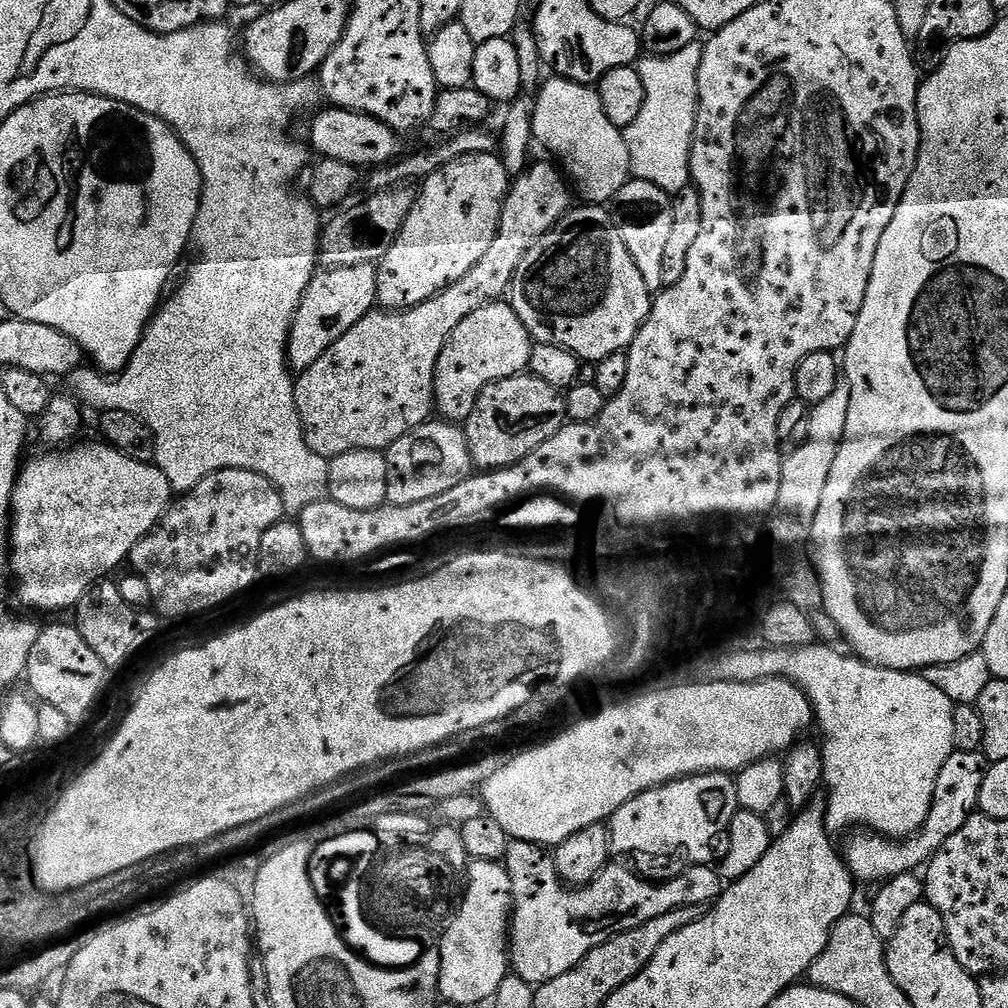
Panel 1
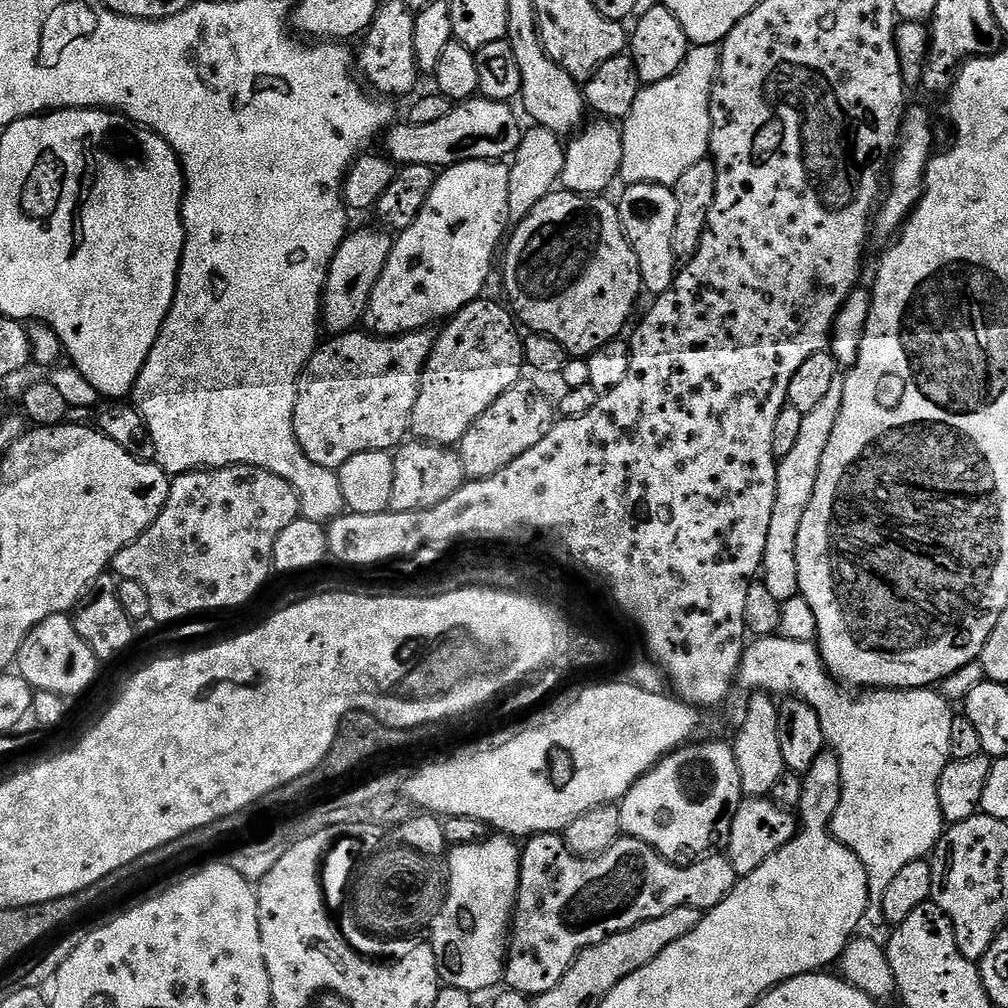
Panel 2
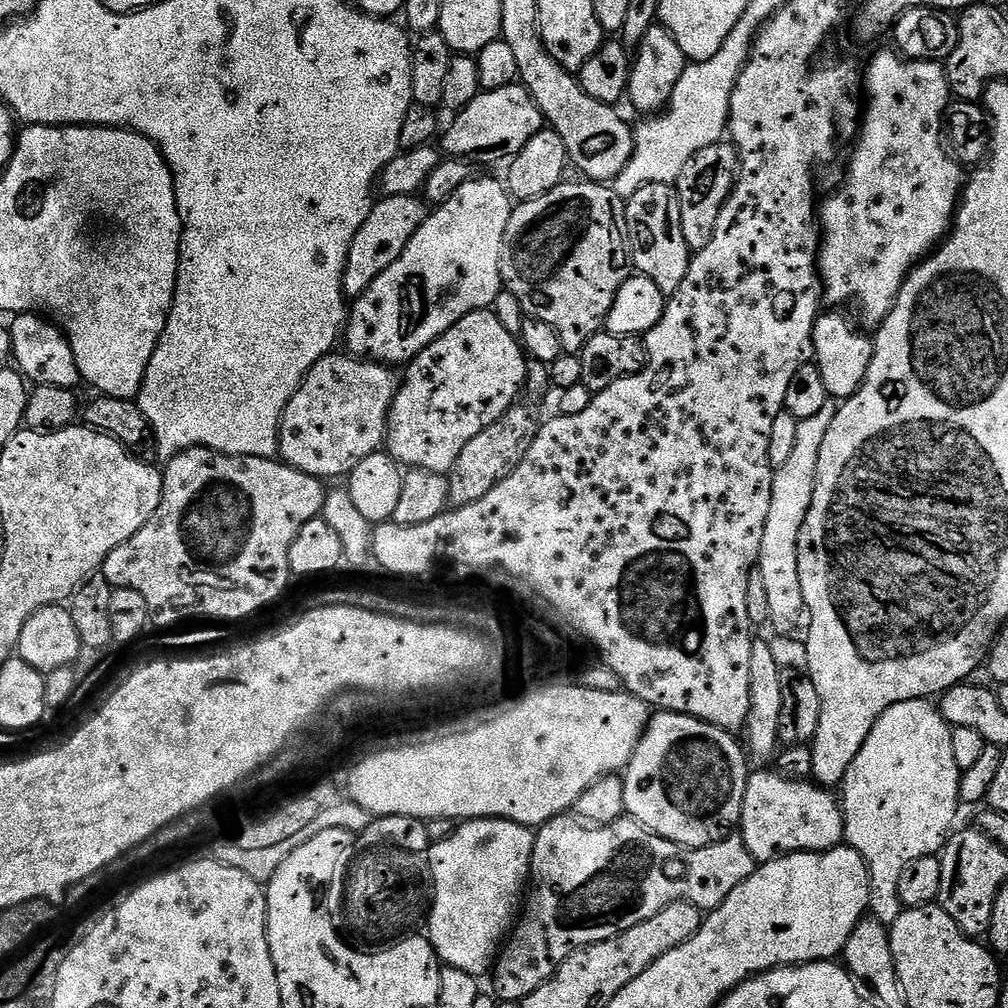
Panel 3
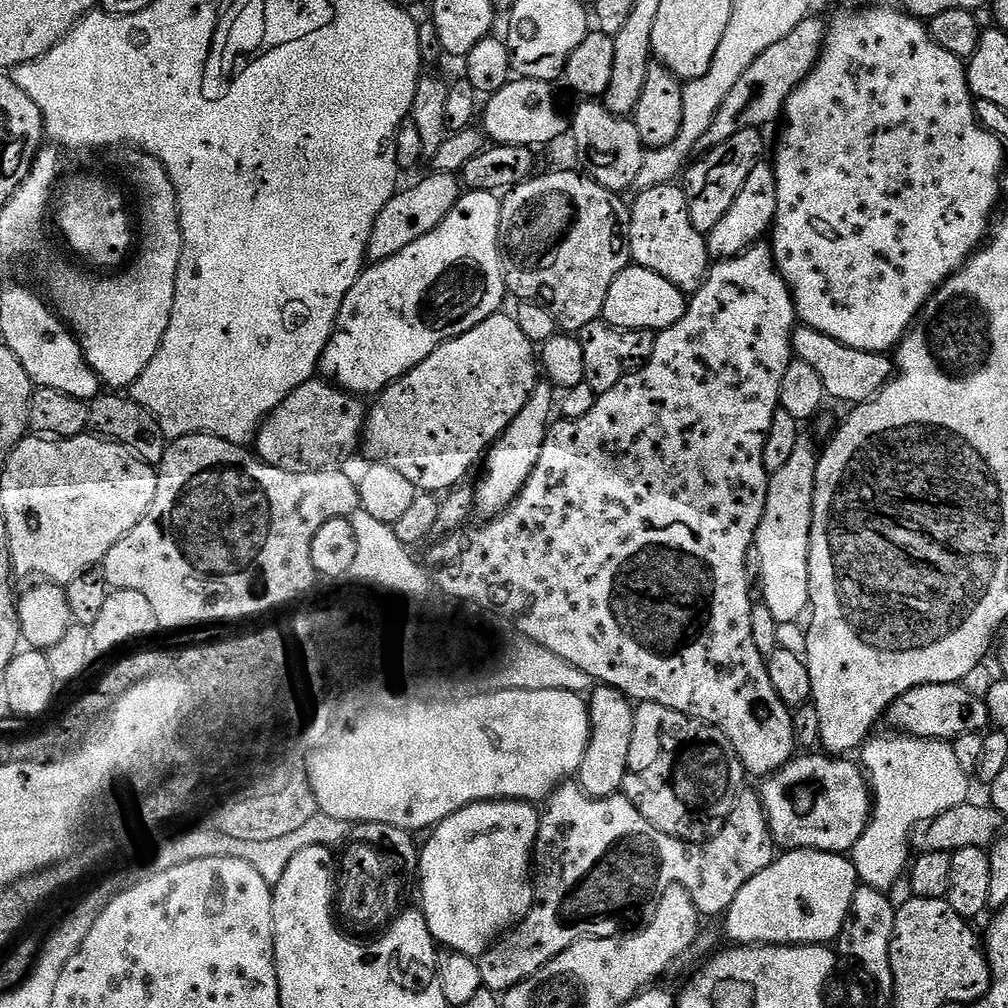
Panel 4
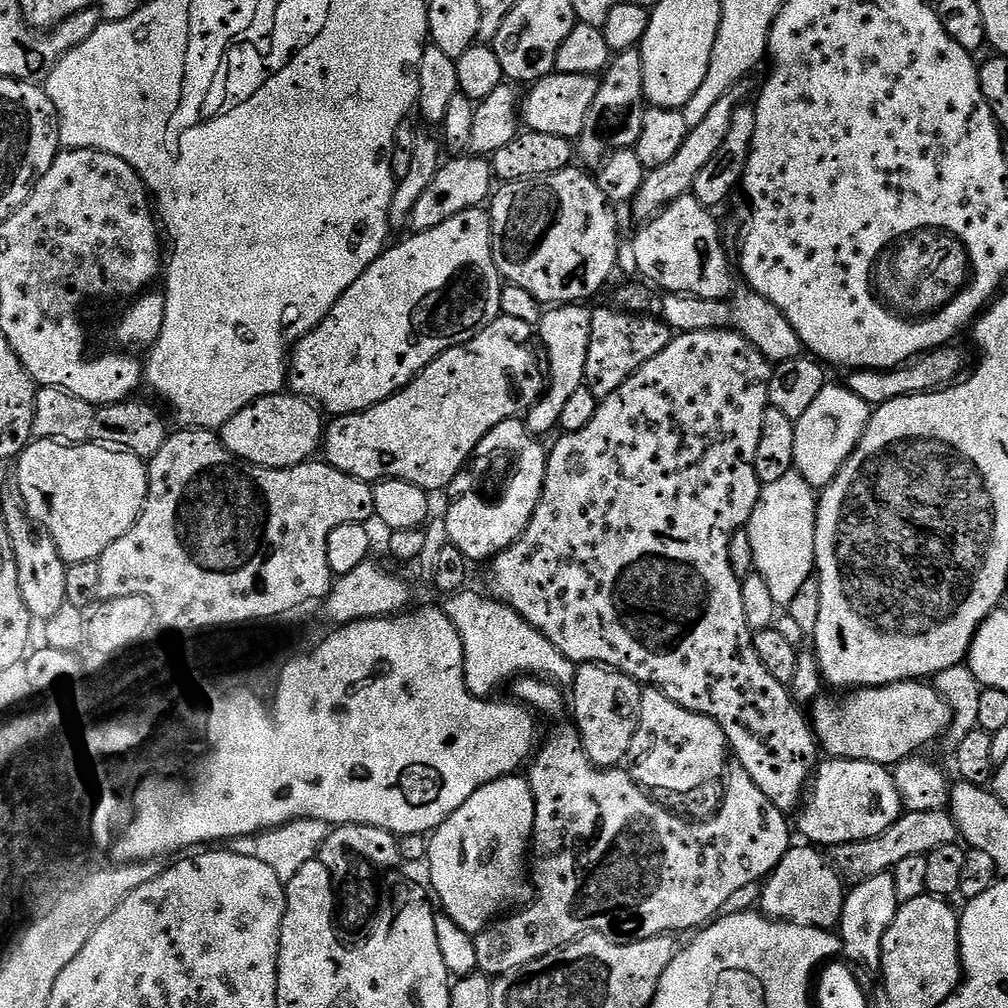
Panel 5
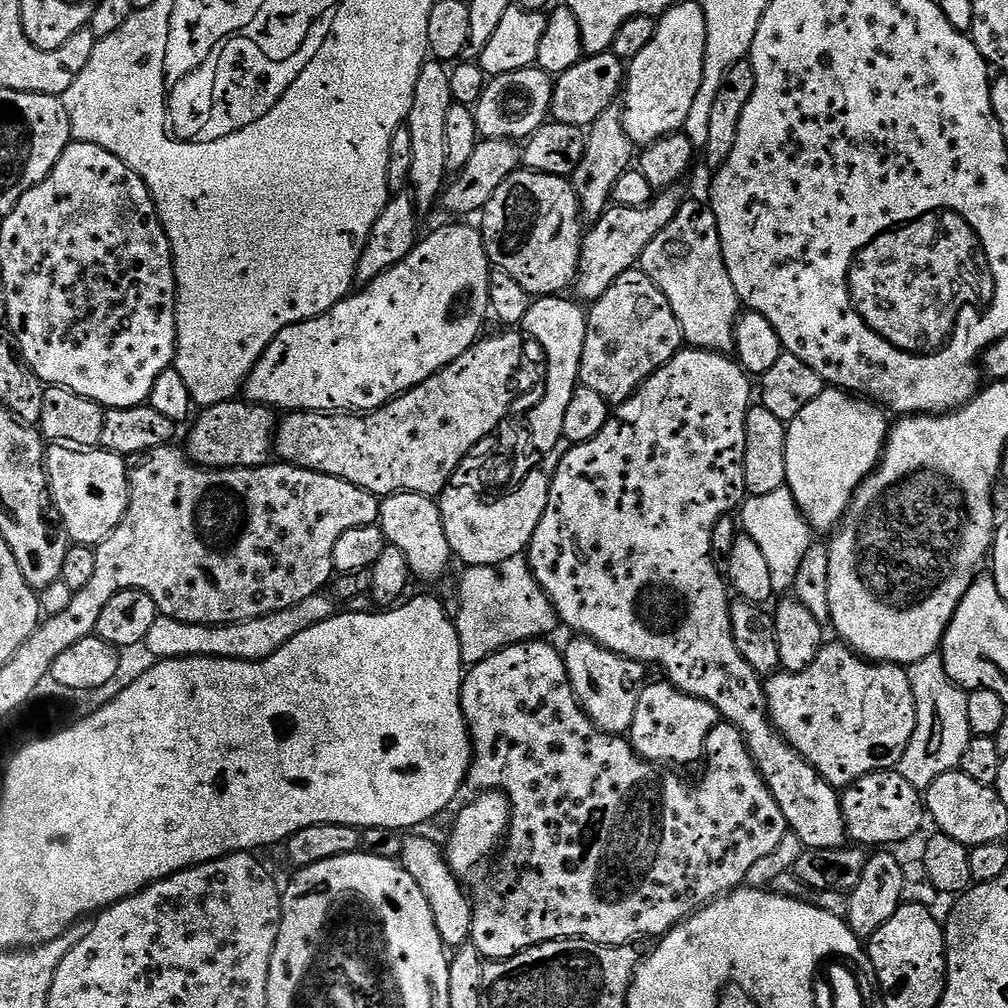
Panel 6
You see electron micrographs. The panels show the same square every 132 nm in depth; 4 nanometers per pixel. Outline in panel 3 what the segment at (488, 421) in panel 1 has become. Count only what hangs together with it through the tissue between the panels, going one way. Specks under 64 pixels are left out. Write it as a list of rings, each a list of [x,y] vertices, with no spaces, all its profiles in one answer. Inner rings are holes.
[[[514,406],[498,418],[498,422],[486,426],[482,434],[477,434],[475,438],[470,438],[466,442],[462,454],[458,454],[458,459],[454,461],[454,466],[446,474],[448,477],[448,502],[452,508],[470,506],[470,502],[478,502],[478,498],[486,498],[502,478],[506,478],[526,458],[530,446],[536,437],[538,420],[532,417],[532,412],[528,408]]]

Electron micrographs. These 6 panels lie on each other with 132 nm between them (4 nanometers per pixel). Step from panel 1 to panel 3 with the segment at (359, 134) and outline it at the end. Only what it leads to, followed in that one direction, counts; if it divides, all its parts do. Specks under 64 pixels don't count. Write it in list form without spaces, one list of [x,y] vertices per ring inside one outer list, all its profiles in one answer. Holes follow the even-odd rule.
[[[519,82],[502,86],[502,90],[481,91],[474,98],[474,102],[466,105],[461,112],[455,113],[451,119],[452,125],[449,128],[447,125],[442,132],[443,151],[449,157],[469,160],[477,165],[492,164],[495,160],[507,161],[517,156],[530,138],[534,138],[546,124],[534,98]]]

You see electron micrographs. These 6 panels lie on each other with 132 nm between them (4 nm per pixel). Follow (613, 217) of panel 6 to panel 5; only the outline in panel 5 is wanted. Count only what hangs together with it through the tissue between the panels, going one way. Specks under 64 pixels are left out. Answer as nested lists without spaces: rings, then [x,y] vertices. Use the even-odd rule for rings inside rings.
[[[733,90],[727,92],[722,98],[718,98],[718,103],[706,113],[706,118],[702,118],[702,122],[698,122],[698,126],[688,129],[686,142],[682,142],[678,154],[674,154],[674,158],[670,158],[670,162],[662,162],[662,166],[651,169],[645,175],[638,194],[630,201],[630,209],[632,208],[633,214],[640,219],[640,222],[651,220],[666,206],[670,206],[678,198],[691,193],[694,178],[698,178],[698,174],[705,168],[706,162],[710,162],[710,158],[714,158],[714,154],[718,154],[718,146],[722,146],[726,133],[730,130],[730,118],[734,114],[736,105],[742,100],[742,96],[739,96],[738,93],[739,91]]]

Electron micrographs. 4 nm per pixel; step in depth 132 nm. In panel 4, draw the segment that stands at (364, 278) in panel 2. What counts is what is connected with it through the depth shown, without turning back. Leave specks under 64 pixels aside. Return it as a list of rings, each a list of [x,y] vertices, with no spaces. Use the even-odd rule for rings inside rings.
[[[432,172],[425,180],[417,182],[413,188],[397,191],[396,195],[382,206],[382,214],[374,222],[374,230],[370,230],[370,242],[368,243],[368,260],[375,262],[394,258],[398,250],[406,250],[410,242],[418,242],[422,234],[430,234],[450,210],[460,201],[462,195],[462,184],[453,174],[442,174]]]

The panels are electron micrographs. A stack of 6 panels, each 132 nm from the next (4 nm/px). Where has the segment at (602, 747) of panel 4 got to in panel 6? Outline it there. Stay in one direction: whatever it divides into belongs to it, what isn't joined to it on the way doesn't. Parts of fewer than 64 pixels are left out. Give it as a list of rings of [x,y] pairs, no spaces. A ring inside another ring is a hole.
[[[579,634],[571,637],[568,645],[563,645],[562,655],[572,689],[585,714],[604,732],[612,736],[631,733],[634,710],[640,701],[640,692],[646,687],[645,665],[639,660],[614,654],[603,648],[597,640]]]

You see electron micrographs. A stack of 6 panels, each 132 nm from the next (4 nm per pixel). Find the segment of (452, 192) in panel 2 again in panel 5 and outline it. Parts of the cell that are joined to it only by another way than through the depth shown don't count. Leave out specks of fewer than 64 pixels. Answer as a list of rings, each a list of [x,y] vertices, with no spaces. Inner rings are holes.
[[[483,207],[462,210],[462,214],[454,214],[454,218],[446,218],[446,222],[442,222],[442,226],[434,226],[430,230],[418,232],[409,237],[409,240],[404,240],[401,244],[394,245],[395,243],[393,243],[391,246],[385,247],[383,254],[364,271],[362,278],[358,278],[358,282],[354,282],[354,286],[350,286],[350,290],[346,290],[346,294],[342,294],[342,298],[338,298],[338,302],[332,307],[330,314],[326,314],[322,323],[310,334],[302,337],[291,349],[286,388],[292,395],[304,396],[323,409],[325,413],[332,412],[333,417],[365,412],[370,406],[390,398],[395,392],[400,392],[430,362],[434,362],[446,350],[470,342],[470,338],[474,338],[479,332],[486,330],[486,326],[490,326],[490,322],[494,322],[496,317],[501,315],[502,277],[496,268],[492,253],[492,218]]]

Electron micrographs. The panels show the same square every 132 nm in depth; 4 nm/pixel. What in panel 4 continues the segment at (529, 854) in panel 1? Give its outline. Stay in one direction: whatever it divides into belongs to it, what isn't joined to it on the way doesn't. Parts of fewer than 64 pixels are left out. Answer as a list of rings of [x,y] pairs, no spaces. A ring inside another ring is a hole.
[[[579,783],[561,784],[548,797],[540,817],[534,853],[536,903],[521,924],[517,924],[478,957],[484,987],[497,994],[509,992],[574,942],[610,938],[635,932],[651,924],[660,908],[661,898],[675,884],[685,888],[690,898],[694,898],[694,906],[700,911],[701,917],[723,917],[746,882],[750,882],[754,874],[766,870],[766,866],[770,866],[778,855],[778,845],[772,839],[764,804],[755,791],[748,791],[741,791],[736,809],[723,821],[721,828],[724,829],[713,840],[689,842],[675,840],[670,834],[658,830],[658,826],[642,818],[640,811],[623,794],[599,800],[597,796],[587,796]]]

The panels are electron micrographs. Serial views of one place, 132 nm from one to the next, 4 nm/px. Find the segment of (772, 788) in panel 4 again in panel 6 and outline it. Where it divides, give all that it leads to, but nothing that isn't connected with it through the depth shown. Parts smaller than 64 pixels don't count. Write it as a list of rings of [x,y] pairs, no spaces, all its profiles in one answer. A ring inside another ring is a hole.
[[[881,770],[858,778],[843,789],[842,803],[848,835],[860,846],[904,844],[911,836],[919,834],[924,820],[926,824],[926,804],[921,789],[906,782],[898,770]]]

